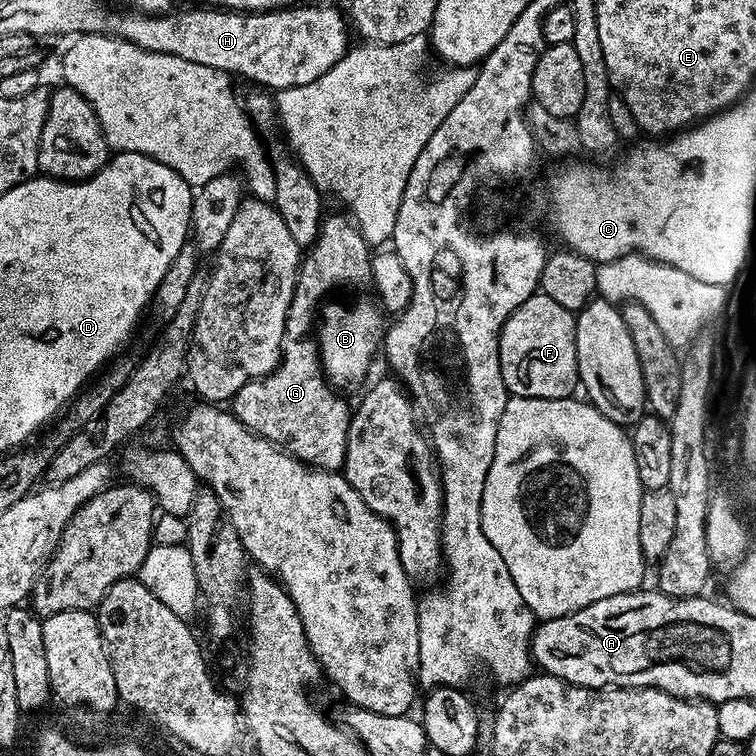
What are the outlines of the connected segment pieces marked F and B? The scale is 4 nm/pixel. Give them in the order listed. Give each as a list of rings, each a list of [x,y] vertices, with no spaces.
[[[537,294],[506,318],[500,331],[500,370],[509,397],[566,400],[577,391],[576,318],[554,298]]]
[[[375,299],[352,300],[349,304],[325,303],[318,312],[318,351],[324,378],[337,390],[356,388],[368,376],[372,359],[381,351],[386,331],[386,316]]]

